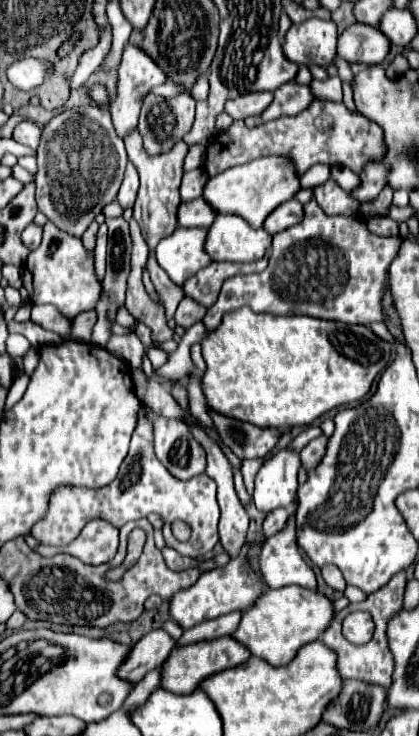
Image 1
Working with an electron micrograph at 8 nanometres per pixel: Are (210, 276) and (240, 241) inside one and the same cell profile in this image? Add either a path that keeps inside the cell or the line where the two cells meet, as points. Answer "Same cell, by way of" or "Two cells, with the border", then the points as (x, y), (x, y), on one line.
Two cells, with the border (212, 262), (232, 261), (235, 263), (250, 263), (260, 261), (264, 256), (268, 255)

